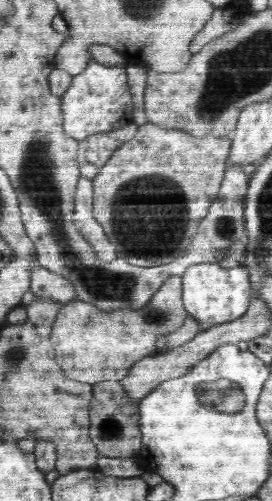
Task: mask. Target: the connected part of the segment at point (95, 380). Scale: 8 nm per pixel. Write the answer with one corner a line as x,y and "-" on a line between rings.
171,276
153,296
153,299
139,311
121,309
118,312
105,313
80,299
64,305
59,310
50,335
57,363
70,378
78,382
91,384
92,386
103,384
106,381
122,382
138,361
154,354
155,341
159,335
165,335
165,333
177,329
188,318
181,297
181,276

